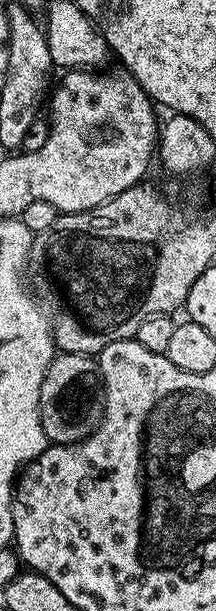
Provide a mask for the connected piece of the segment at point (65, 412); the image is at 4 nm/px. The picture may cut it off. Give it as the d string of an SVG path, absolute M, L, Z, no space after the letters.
M57 354L46 369L46 377L42 377L38 409L49 444L81 443L100 424L100 414L104 411L97 360L91 355Z

